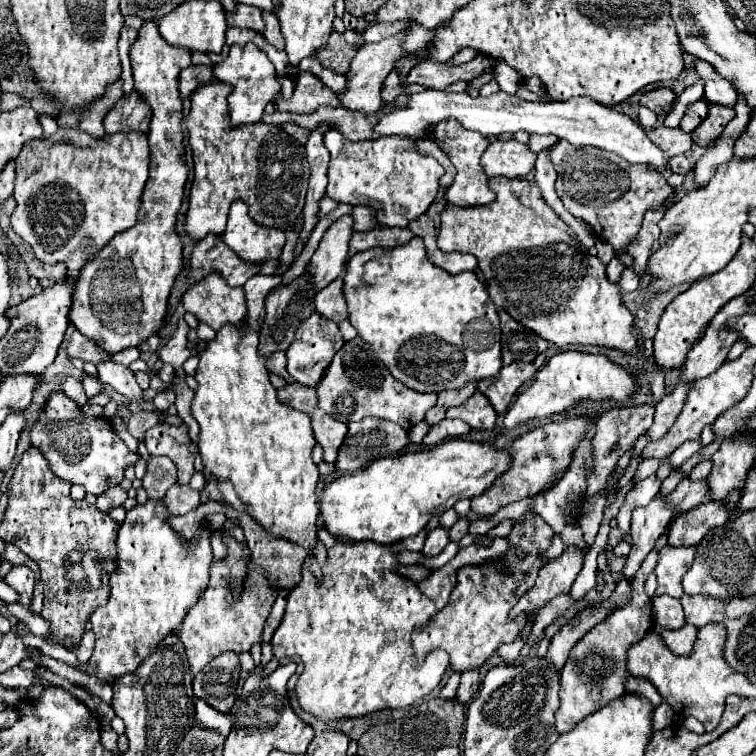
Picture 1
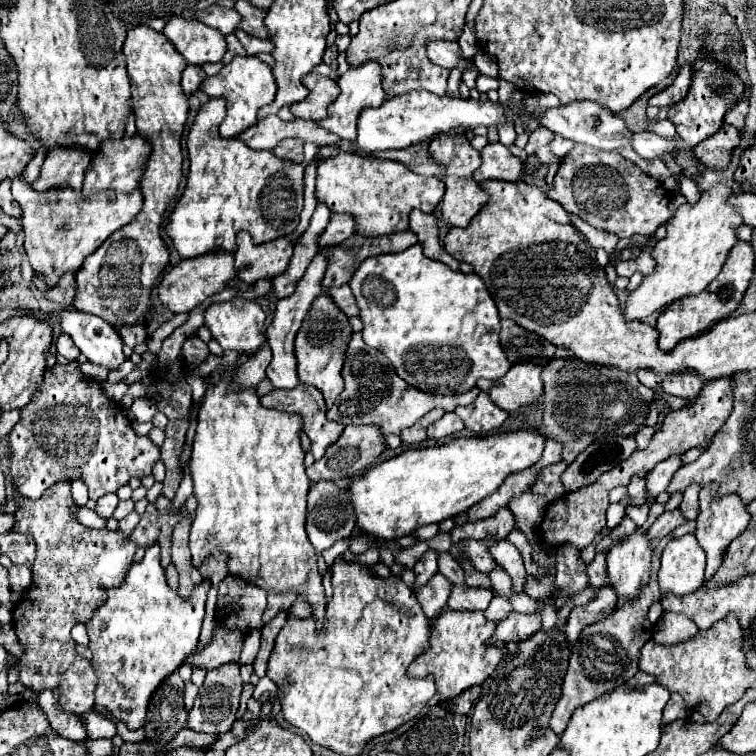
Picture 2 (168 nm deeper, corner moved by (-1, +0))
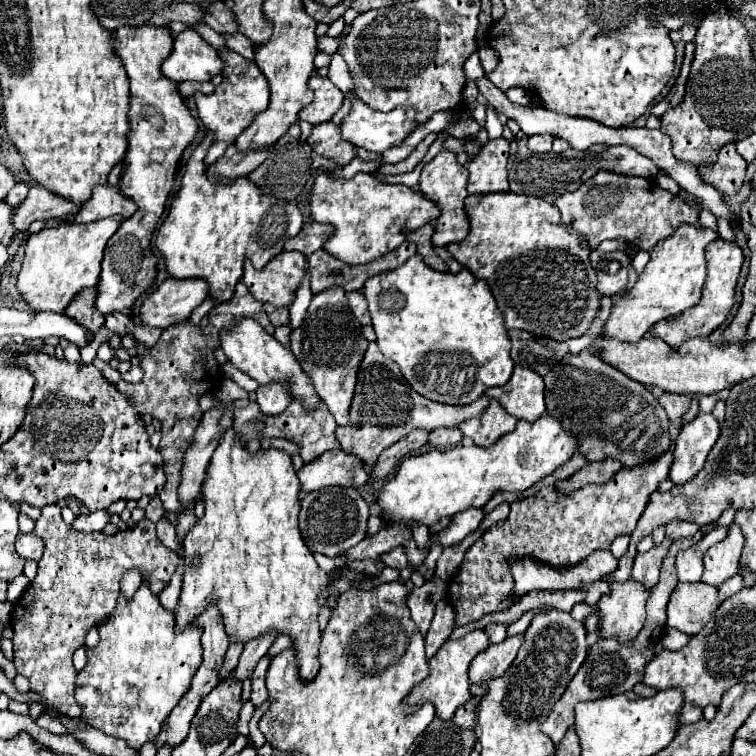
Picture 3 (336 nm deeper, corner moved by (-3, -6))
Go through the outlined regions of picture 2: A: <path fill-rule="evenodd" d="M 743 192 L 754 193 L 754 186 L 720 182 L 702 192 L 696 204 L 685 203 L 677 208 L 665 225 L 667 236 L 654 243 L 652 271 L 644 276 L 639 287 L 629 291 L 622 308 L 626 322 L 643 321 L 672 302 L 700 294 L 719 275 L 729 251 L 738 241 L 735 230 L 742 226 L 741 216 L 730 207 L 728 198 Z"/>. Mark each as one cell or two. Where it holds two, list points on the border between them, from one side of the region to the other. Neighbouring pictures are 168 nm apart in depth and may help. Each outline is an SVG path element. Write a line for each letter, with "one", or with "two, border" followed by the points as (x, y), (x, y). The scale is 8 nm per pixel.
A: one

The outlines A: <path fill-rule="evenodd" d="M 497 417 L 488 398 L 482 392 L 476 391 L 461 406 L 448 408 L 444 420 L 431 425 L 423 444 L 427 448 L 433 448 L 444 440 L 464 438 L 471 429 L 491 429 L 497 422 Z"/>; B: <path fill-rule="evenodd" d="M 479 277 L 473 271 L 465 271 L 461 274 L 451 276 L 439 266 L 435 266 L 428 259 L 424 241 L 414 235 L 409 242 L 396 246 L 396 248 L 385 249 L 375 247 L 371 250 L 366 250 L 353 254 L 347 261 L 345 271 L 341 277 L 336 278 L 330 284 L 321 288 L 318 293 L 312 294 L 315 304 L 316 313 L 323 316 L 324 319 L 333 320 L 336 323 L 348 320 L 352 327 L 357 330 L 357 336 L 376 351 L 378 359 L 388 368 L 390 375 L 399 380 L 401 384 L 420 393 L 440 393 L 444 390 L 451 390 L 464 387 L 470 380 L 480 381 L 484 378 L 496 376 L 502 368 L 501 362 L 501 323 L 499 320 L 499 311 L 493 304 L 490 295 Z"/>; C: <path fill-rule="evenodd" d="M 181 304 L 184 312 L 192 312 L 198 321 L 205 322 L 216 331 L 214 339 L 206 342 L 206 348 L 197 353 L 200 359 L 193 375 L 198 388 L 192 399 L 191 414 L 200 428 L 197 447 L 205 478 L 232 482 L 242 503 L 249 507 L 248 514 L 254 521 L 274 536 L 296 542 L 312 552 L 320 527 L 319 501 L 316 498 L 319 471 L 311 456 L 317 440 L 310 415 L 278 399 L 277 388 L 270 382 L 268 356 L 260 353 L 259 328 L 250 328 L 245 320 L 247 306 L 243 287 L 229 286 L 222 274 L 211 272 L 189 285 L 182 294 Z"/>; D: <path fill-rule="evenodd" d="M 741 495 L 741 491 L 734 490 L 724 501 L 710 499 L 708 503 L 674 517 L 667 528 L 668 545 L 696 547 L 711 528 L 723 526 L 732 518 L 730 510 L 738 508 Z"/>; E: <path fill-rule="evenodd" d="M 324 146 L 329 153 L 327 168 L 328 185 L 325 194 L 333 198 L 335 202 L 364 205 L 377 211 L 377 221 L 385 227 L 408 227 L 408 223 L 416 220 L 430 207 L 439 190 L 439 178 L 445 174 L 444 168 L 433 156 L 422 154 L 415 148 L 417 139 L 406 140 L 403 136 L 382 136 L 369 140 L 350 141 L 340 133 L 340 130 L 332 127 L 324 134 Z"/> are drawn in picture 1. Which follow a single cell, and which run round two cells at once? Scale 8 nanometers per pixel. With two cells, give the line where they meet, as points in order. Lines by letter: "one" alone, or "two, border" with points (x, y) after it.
A: two, border (446, 417), (461, 419), (471, 428)
B: two, border (342, 276), (342, 295), (346, 305), (347, 319)
C: two, border (245, 320), (239, 324), (228, 322), (216, 331)
D: one
E: one

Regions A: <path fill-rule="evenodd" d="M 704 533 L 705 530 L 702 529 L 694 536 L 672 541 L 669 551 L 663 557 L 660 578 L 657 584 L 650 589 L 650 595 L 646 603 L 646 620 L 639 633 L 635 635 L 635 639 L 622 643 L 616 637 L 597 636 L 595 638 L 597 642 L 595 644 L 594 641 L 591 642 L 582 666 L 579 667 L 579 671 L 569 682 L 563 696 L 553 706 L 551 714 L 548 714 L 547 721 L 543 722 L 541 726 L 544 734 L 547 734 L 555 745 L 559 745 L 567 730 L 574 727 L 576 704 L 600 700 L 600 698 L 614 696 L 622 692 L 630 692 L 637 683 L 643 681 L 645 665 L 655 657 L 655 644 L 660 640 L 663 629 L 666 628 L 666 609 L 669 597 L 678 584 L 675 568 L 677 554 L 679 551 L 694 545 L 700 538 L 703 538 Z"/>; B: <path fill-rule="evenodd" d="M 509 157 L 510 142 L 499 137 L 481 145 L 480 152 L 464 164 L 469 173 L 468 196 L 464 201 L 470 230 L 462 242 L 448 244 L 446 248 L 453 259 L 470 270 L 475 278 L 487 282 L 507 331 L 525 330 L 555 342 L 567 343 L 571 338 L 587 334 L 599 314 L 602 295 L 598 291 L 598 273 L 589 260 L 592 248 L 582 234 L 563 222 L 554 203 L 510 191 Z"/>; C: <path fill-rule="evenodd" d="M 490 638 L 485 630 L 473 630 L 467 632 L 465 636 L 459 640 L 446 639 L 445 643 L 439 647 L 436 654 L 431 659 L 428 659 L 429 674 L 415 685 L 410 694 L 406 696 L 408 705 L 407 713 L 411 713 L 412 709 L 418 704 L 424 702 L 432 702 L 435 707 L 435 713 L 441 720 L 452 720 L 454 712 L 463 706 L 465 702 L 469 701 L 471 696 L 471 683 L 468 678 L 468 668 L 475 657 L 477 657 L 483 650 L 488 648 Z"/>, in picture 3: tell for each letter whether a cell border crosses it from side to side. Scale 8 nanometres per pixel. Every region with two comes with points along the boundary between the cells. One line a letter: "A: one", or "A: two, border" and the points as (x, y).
A: one
B: two, border (509, 191), (470, 193), (468, 195)
C: one

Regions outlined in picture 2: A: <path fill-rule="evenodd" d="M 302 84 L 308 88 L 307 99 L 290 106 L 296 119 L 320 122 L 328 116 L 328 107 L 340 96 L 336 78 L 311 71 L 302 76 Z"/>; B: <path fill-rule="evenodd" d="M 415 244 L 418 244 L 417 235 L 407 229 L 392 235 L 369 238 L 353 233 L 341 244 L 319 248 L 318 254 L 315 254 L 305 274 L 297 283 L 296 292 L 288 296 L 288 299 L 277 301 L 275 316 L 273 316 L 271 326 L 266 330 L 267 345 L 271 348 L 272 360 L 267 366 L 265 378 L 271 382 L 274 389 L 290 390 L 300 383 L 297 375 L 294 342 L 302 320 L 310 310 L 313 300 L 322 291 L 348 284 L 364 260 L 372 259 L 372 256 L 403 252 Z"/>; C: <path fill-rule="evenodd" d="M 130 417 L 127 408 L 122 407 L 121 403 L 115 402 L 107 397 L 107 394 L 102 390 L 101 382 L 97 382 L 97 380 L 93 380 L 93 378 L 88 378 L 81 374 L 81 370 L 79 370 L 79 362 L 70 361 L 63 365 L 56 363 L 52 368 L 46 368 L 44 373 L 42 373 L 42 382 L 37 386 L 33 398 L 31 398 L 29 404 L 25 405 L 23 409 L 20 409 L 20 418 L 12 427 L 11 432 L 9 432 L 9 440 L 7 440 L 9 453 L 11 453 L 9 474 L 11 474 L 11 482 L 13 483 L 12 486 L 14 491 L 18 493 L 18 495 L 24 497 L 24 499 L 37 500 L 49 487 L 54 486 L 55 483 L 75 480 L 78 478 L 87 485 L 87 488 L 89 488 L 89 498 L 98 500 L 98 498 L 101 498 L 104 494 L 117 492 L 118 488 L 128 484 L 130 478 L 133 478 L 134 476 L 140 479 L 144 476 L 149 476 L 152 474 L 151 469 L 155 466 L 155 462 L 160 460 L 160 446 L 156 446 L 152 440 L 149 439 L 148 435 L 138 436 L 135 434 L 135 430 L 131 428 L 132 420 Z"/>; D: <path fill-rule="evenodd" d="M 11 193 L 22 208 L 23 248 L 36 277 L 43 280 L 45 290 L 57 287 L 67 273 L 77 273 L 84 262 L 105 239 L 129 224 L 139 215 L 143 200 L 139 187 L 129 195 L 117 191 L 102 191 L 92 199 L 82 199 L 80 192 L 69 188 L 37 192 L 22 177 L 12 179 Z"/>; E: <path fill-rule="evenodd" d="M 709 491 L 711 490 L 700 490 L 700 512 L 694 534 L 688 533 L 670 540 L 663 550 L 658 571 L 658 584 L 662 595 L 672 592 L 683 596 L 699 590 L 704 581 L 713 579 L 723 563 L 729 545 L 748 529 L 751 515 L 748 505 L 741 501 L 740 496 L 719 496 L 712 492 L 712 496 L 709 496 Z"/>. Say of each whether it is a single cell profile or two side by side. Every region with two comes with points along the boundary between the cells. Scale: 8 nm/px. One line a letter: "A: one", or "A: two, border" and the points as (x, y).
A: one
B: two, border (318, 253), (322, 252), (325, 257), (324, 273), (320, 280), (323, 290)
C: one
D: one
E: two, border (694, 534), (694, 538), (705, 555), (705, 567), (703, 569), (705, 580)

